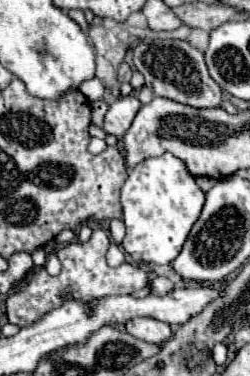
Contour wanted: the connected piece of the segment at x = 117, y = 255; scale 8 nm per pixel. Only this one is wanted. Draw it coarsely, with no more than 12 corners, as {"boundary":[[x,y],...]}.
{"boundary":[[111,243],[107,251],[107,265],[119,267],[125,263],[125,251]]}

